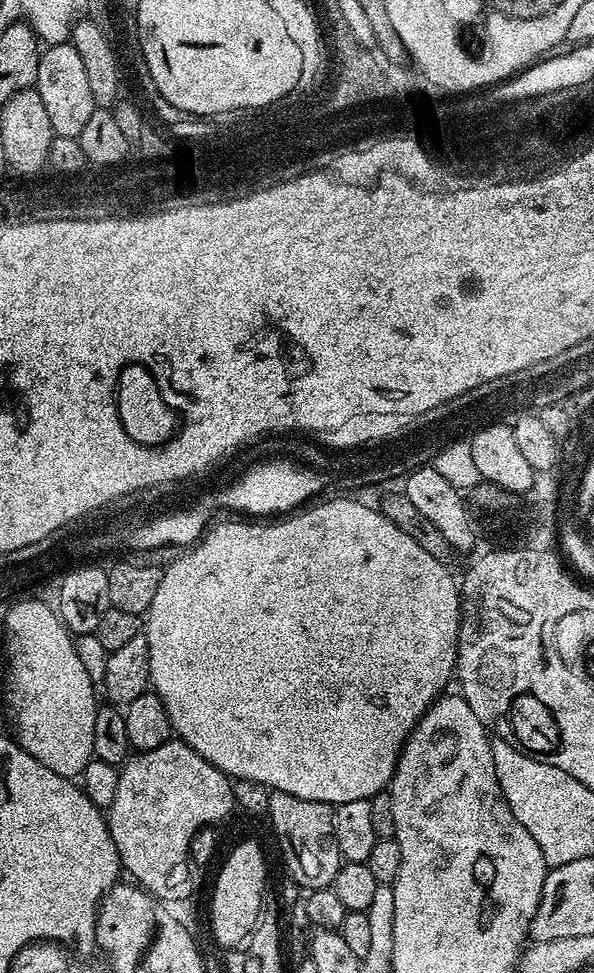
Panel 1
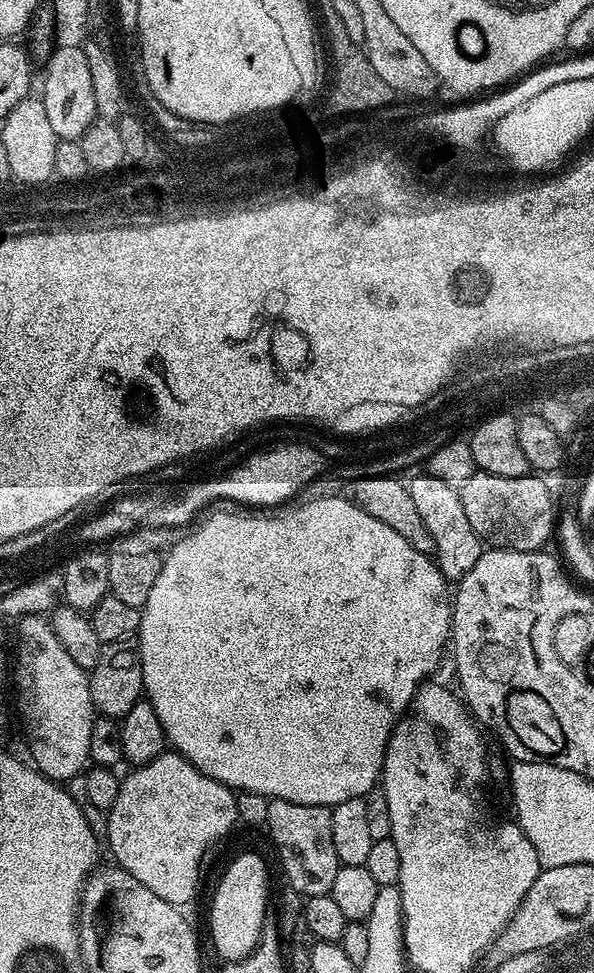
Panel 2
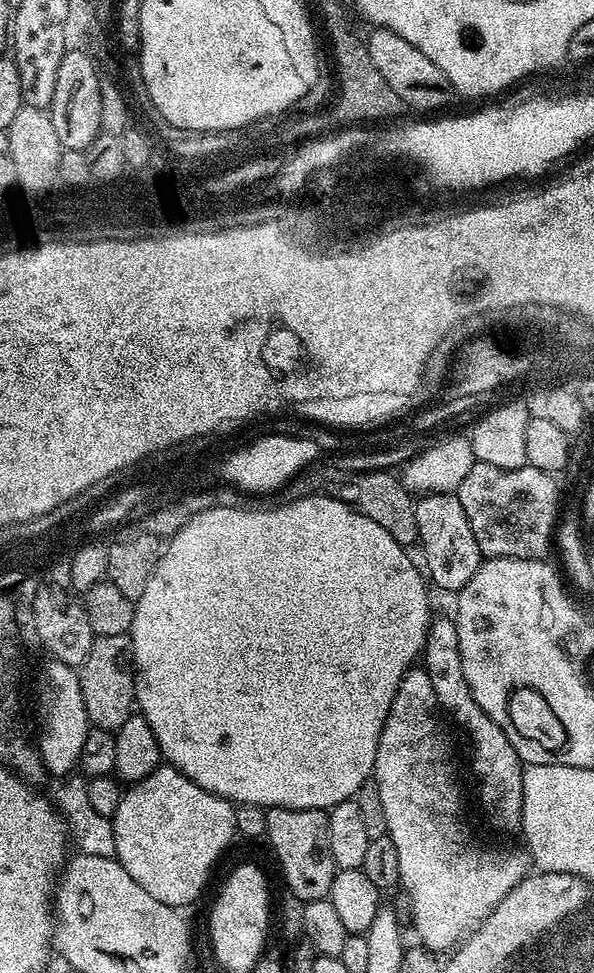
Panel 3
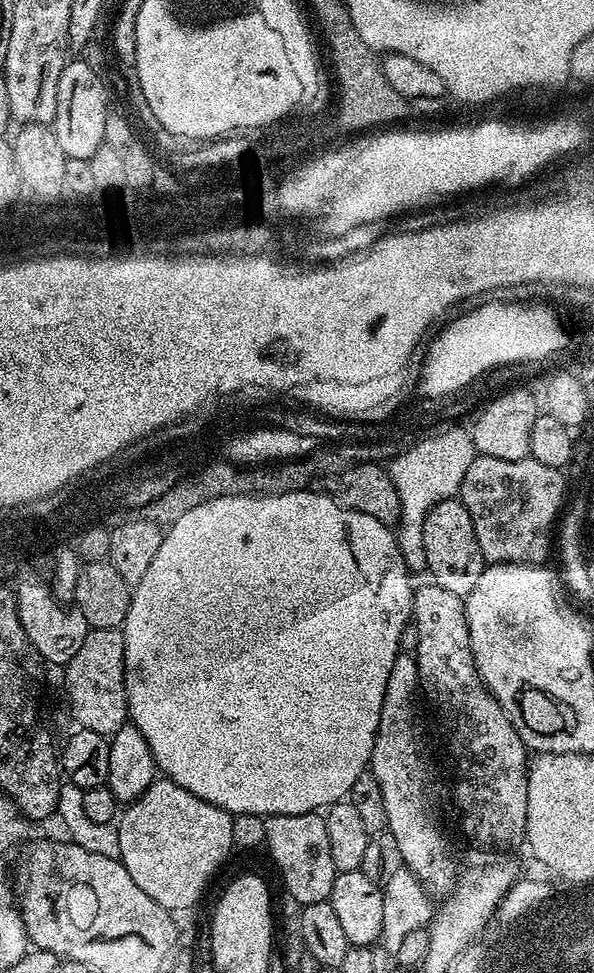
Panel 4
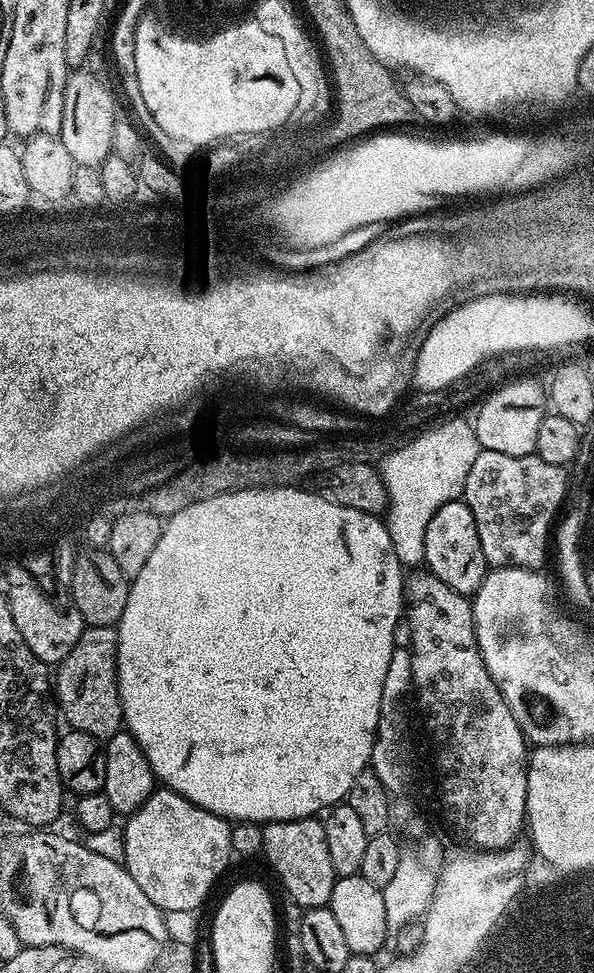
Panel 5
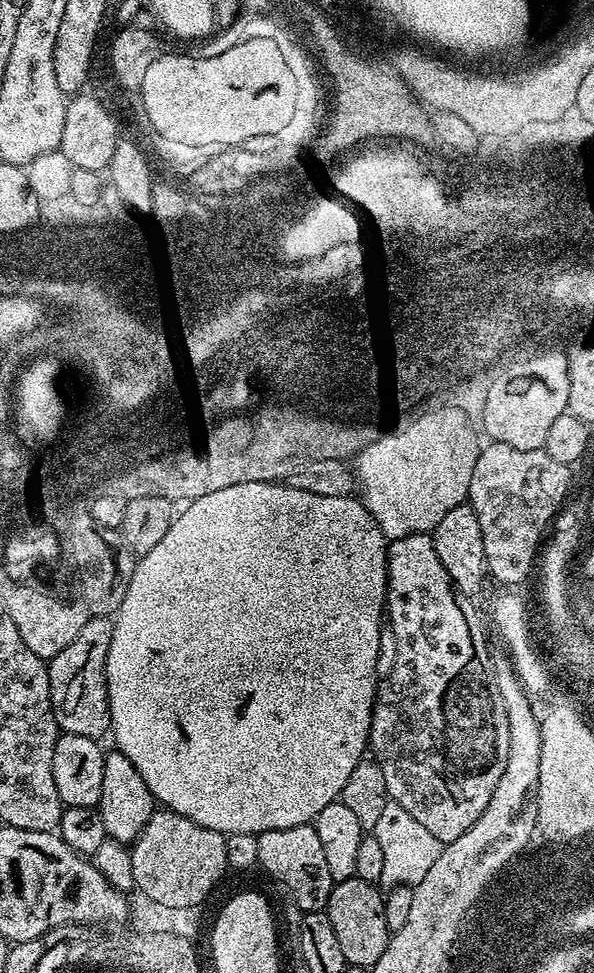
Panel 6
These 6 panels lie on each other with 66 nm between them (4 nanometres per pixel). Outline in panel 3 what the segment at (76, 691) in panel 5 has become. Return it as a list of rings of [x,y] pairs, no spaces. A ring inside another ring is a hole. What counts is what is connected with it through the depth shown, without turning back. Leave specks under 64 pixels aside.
[[[127,635],[97,636],[90,646],[90,654],[78,669],[82,702],[86,706],[89,725],[105,728],[115,733],[117,728],[134,715],[136,702],[136,681],[132,667],[132,642]]]

